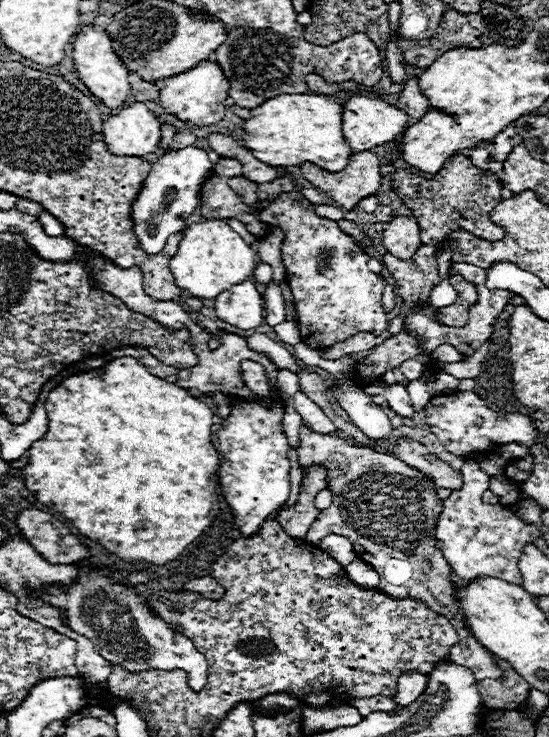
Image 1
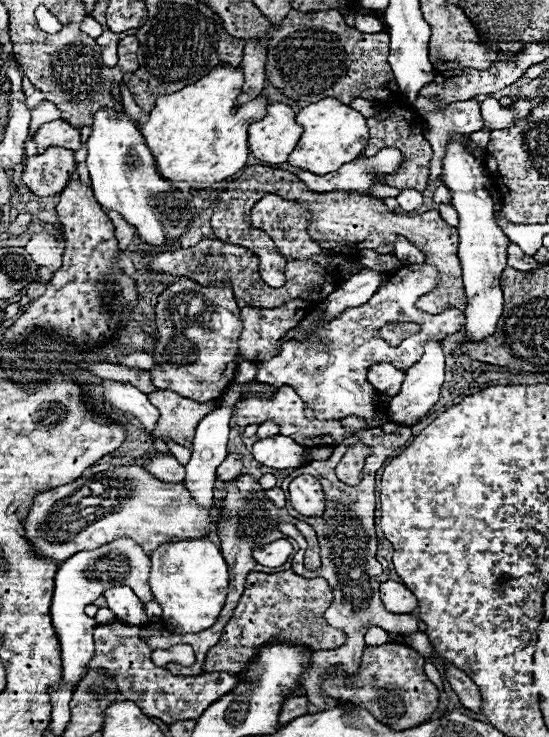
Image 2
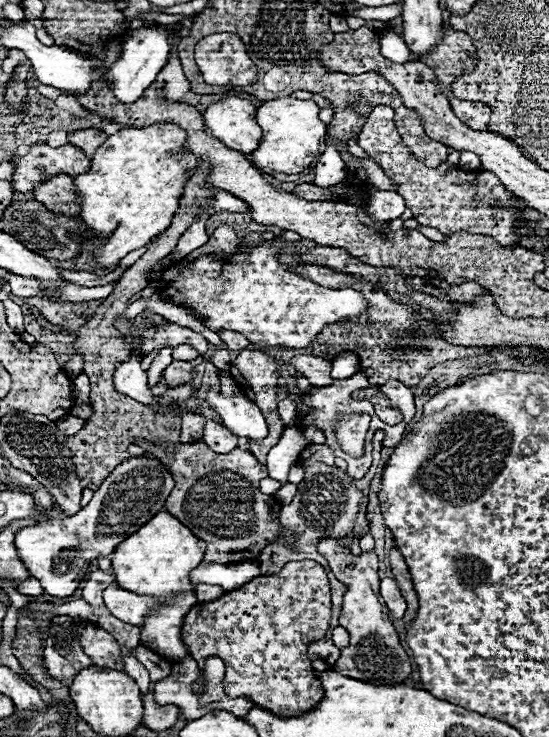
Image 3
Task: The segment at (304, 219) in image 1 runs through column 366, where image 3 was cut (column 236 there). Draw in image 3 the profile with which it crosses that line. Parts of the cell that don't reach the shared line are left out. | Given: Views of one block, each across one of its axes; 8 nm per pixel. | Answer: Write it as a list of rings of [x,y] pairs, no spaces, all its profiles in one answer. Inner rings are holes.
[[[258,246],[228,260],[202,256],[186,266],[170,266],[162,272],[158,292],[174,304],[190,308],[210,330],[240,332],[260,348],[308,348],[326,324],[360,316],[368,306],[352,288],[330,290],[288,272],[288,266],[278,262],[276,246]]]

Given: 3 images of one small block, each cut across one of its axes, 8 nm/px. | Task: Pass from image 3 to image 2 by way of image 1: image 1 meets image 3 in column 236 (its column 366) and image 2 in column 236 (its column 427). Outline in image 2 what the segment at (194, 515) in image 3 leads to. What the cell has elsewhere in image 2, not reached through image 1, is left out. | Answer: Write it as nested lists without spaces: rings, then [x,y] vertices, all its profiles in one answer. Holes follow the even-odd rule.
[[[240,474],[238,478],[230,480],[230,482],[224,482],[224,498],[220,500],[220,510],[222,510],[222,518],[218,522],[218,538],[220,538],[220,550],[224,554],[224,560],[228,562],[228,574],[230,574],[230,580],[228,580],[228,596],[226,596],[226,602],[224,602],[224,608],[218,616],[218,620],[214,622],[212,628],[208,630],[202,630],[198,634],[184,634],[184,638],[180,638],[180,634],[170,634],[166,630],[152,630],[148,632],[146,628],[142,628],[142,638],[148,642],[148,646],[152,650],[160,648],[160,650],[168,650],[176,644],[188,644],[194,648],[194,654],[196,654],[196,662],[192,666],[180,666],[176,662],[168,662],[166,668],[172,672],[172,674],[202,674],[202,664],[204,664],[204,658],[206,658],[206,652],[218,642],[220,634],[222,634],[222,628],[226,626],[228,618],[232,616],[232,610],[236,608],[240,596],[242,596],[242,590],[244,590],[244,584],[246,584],[246,576],[250,572],[254,572],[254,568],[264,568],[260,566],[254,558],[252,558],[252,550],[256,546],[262,546],[262,544],[268,544],[268,542],[274,542],[274,528],[278,526],[278,522],[290,522],[294,524],[304,536],[306,536],[306,542],[308,542],[308,548],[306,548],[306,556],[304,556],[304,566],[314,570],[320,566],[320,558],[318,558],[318,538],[312,530],[310,524],[302,522],[302,520],[296,520],[292,518],[286,508],[278,508],[278,506],[272,506],[272,500],[266,496],[266,492],[260,488],[258,480],[254,476],[248,476],[248,474]]]

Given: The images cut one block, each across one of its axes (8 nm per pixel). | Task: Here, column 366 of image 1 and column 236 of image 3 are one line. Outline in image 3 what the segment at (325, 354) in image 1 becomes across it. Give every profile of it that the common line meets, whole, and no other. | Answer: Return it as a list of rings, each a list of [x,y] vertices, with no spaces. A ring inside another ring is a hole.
[[[220,330],[218,336],[230,350],[244,350],[250,344],[242,334],[236,334],[236,332],[230,332],[230,330]]]

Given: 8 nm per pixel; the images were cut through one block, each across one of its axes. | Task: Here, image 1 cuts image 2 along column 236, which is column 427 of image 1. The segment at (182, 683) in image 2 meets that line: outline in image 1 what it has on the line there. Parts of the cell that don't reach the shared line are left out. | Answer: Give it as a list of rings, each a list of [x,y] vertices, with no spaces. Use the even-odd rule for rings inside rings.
[[[406,672],[398,678],[398,690],[396,690],[396,696],[394,700],[400,704],[400,706],[408,706],[412,704],[426,688],[428,684],[428,678],[420,672]]]

